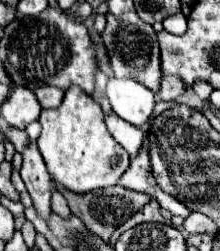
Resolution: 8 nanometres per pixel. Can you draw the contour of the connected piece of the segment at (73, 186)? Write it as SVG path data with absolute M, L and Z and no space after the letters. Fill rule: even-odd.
M73 86L65 92L59 108L43 110L39 116L43 126L37 138L39 152L47 164L51 178L75 194L87 194L93 190L115 186L121 174L129 166L129 154L113 140L103 122L103 110L93 102L89 94Z

